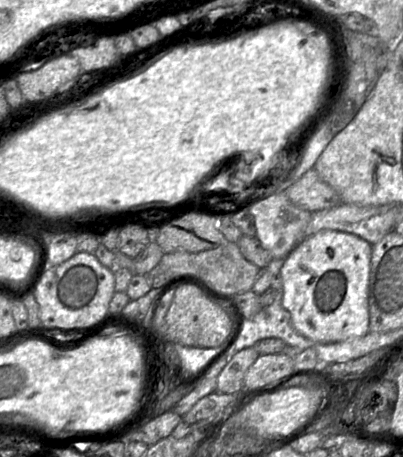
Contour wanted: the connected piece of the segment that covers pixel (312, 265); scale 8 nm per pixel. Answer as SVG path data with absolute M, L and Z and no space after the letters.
M325 229L303 238L283 259L282 305L300 334L318 343L334 343L369 332L371 254L372 245L359 236Z

